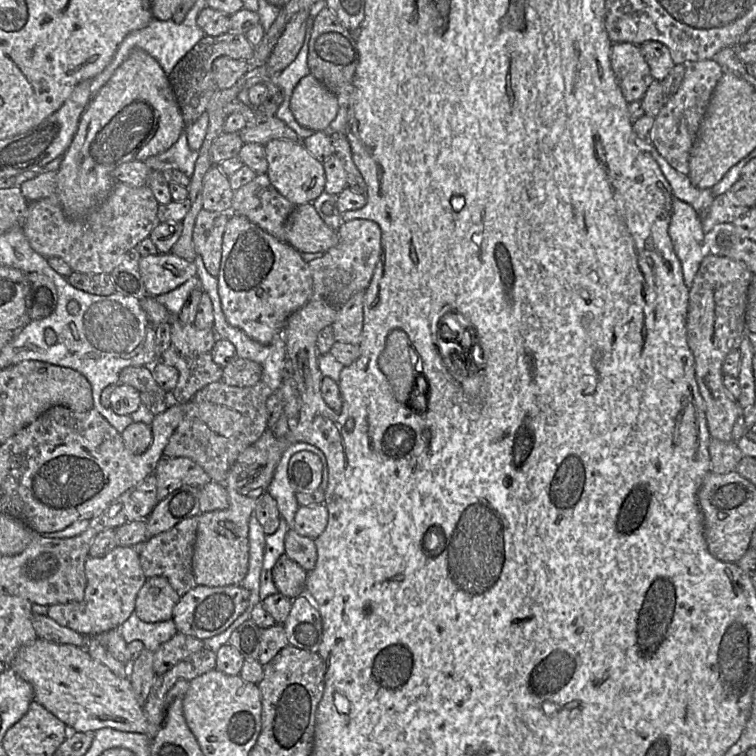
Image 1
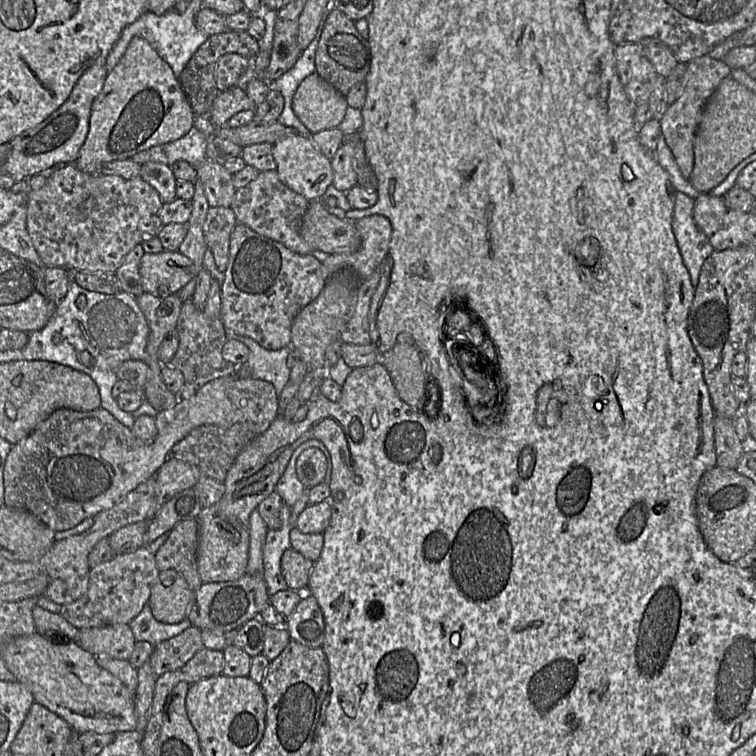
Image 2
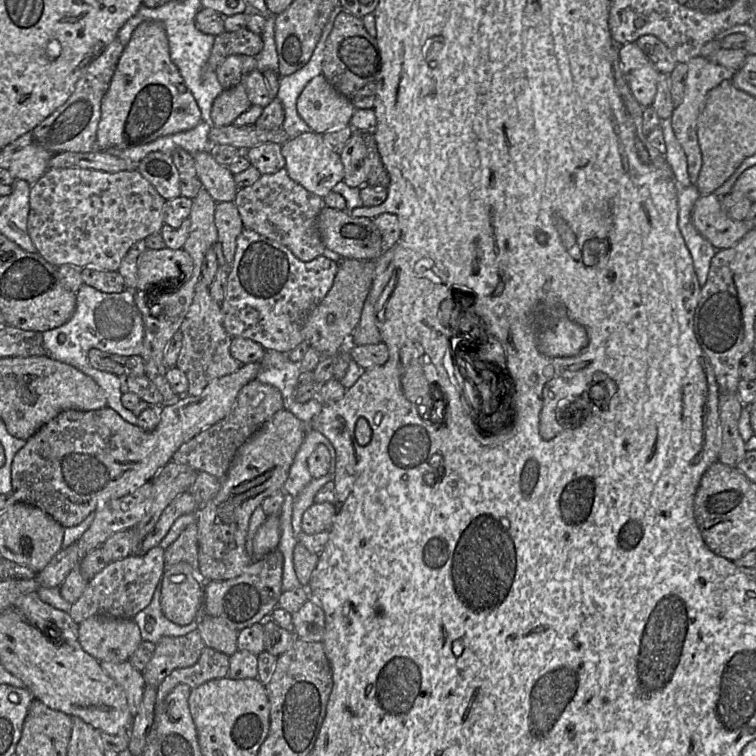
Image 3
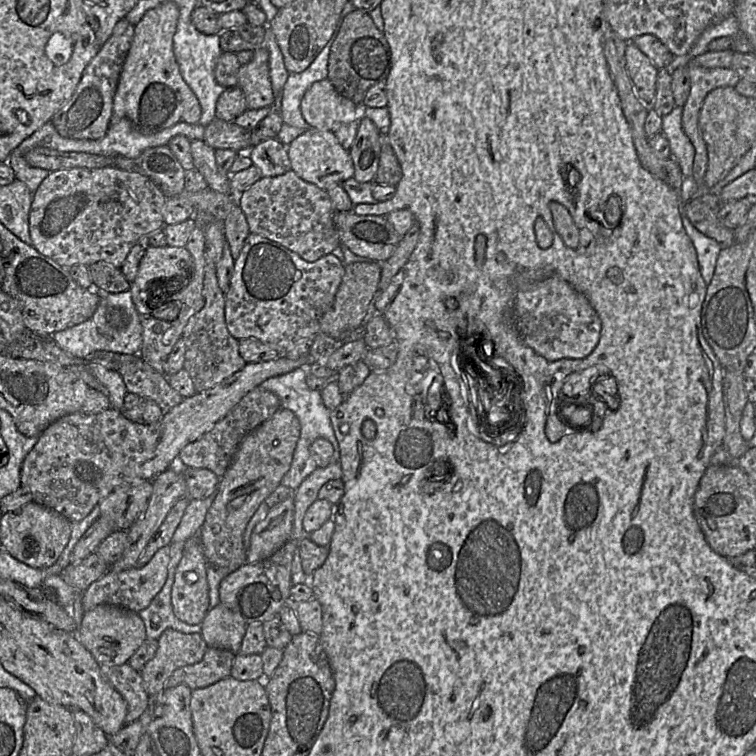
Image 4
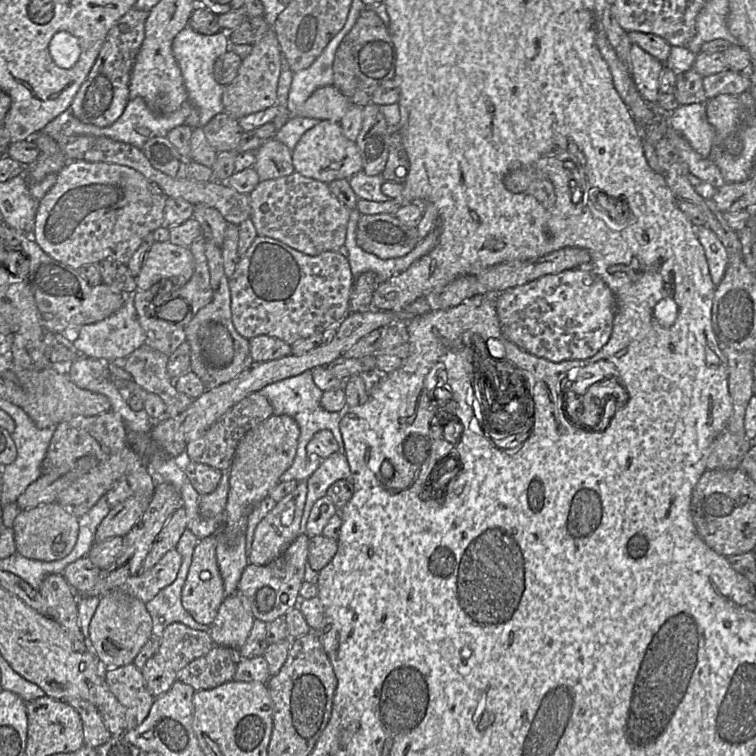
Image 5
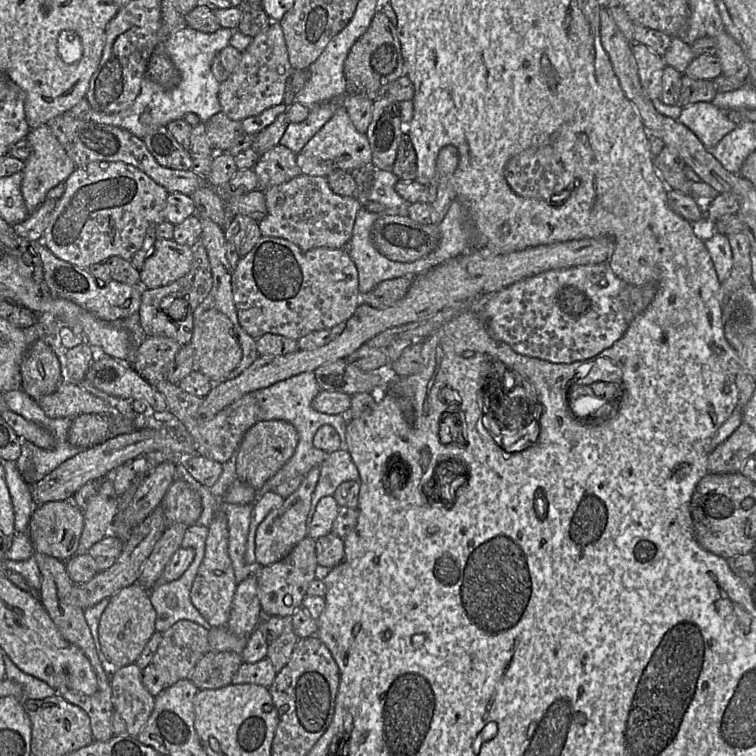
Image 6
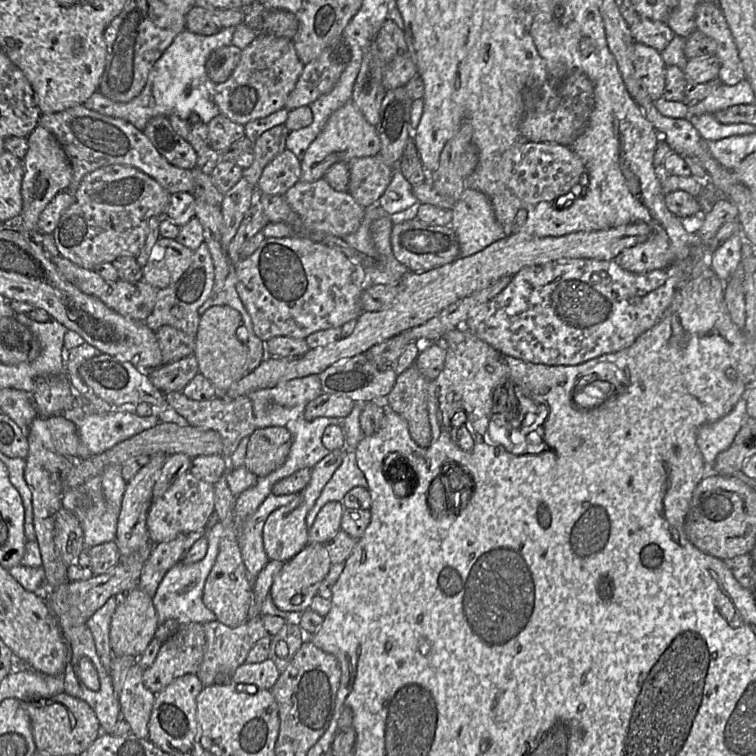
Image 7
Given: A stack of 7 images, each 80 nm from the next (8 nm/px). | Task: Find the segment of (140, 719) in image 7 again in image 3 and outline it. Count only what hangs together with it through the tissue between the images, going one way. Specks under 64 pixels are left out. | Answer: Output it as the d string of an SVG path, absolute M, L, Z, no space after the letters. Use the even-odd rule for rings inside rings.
M129 661L124 662L99 662L101 669L112 678L124 691L128 709L134 718L140 709L146 686L142 672L135 669Z

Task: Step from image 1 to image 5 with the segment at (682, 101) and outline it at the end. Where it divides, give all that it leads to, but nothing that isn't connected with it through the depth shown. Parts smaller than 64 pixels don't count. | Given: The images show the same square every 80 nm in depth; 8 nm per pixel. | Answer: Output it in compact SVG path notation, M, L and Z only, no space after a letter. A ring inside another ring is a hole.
M730 69L705 76L702 79L707 99L720 94L740 95L741 93L748 91L753 82L753 78L741 76Z

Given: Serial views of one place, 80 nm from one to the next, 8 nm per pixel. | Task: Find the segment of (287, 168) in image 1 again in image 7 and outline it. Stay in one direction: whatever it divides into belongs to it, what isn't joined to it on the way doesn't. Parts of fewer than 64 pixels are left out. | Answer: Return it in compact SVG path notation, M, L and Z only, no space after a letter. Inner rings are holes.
M350 100L334 111L326 124L307 148L300 159L301 176L303 182L314 182L323 178L328 168L336 162L345 162L375 156L381 148L380 139L374 125L368 123L357 106Z

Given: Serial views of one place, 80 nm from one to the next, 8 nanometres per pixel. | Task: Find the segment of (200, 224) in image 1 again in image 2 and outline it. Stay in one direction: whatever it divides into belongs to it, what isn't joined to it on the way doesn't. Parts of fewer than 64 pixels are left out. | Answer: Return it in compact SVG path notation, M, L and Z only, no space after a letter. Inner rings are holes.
M210 207L203 226L207 250L212 252L214 262L223 274L229 258L230 235L237 223L231 207Z

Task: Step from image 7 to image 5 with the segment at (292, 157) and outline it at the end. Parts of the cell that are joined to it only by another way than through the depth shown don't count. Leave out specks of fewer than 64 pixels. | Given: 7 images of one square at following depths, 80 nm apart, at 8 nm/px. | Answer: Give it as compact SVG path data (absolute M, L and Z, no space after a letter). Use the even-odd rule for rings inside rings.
M274 137L255 151L255 157L253 167L260 181L281 178L295 172L291 150Z

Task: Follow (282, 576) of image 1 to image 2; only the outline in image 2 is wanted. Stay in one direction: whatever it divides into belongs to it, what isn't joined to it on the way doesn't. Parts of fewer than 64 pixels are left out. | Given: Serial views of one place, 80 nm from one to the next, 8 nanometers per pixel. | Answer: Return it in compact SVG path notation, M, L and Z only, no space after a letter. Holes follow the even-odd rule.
M294 549L284 551L280 559L280 570L288 589L295 591L305 589L313 566L314 562Z

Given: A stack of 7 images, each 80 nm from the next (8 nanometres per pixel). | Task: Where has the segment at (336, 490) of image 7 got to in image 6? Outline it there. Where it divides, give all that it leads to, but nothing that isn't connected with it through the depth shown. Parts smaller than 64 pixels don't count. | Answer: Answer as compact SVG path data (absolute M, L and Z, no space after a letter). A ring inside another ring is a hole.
M348 450L330 453L320 464L320 476L311 498L311 506L306 526L312 522L318 502L326 496L332 496L337 487L346 481L359 481L359 472Z

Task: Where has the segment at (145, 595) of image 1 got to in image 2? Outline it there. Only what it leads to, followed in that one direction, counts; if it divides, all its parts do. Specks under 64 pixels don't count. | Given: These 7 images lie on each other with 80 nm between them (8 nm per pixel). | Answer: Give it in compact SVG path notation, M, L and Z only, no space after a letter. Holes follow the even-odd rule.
M173 569L159 573L158 581L151 589L148 606L154 619L164 624L177 624L187 618L194 602L195 592L191 590L180 573Z

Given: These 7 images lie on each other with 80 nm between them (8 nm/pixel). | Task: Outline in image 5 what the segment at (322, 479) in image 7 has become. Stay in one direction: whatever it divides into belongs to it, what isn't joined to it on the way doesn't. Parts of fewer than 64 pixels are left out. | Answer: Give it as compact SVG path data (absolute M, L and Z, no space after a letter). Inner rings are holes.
M301 481L258 523L248 555L250 564L272 562L300 535L306 497L307 482Z

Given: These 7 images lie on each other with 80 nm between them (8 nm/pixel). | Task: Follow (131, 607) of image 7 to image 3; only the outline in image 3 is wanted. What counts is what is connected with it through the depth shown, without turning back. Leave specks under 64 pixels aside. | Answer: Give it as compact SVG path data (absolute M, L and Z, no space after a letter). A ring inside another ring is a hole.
M91 616L79 624L77 640L97 661L127 661L142 643L141 630L133 619Z

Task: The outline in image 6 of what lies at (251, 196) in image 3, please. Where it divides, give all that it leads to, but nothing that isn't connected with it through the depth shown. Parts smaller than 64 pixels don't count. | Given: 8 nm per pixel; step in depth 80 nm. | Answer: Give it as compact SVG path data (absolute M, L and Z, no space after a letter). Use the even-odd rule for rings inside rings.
M299 174L283 184L264 191L266 215L258 222L262 236L284 238L302 250L318 247L346 248L352 236L355 218L363 201L335 194L322 176Z

